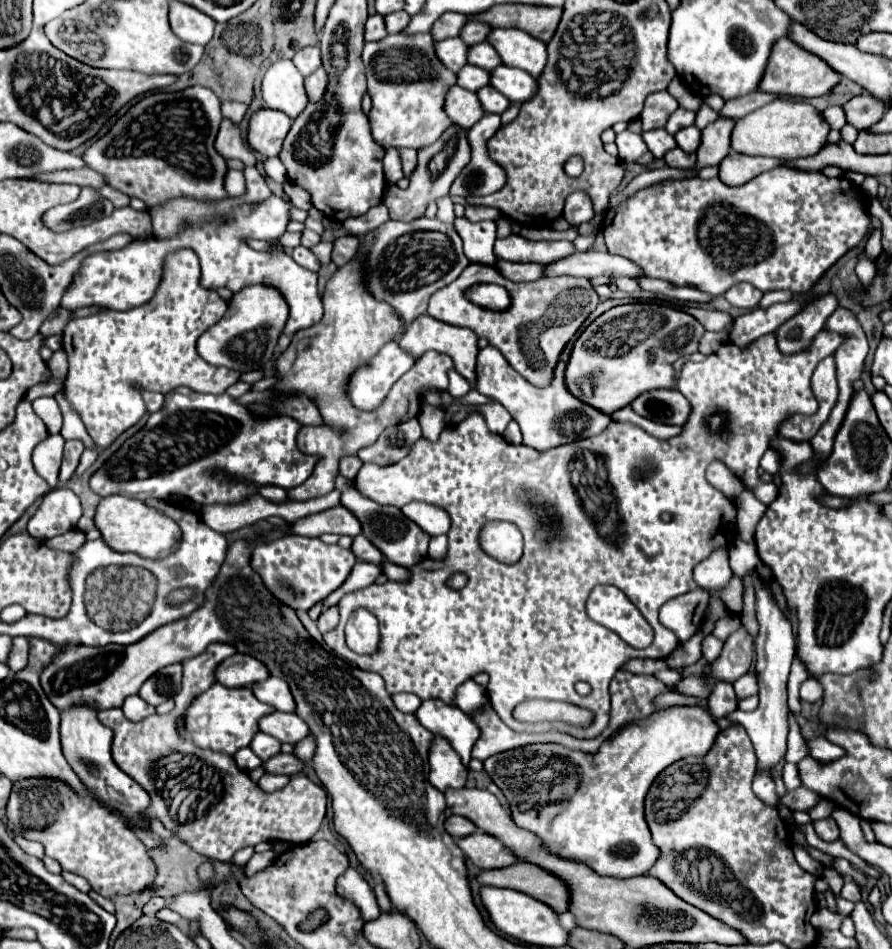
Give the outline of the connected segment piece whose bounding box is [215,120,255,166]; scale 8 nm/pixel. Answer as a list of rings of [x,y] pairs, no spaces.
[[[229,120],[221,122],[221,130],[217,134],[215,148],[225,158],[239,158],[247,166],[255,164],[255,156],[253,156],[251,148],[245,146],[245,142],[243,142],[243,138],[239,134],[239,128]]]

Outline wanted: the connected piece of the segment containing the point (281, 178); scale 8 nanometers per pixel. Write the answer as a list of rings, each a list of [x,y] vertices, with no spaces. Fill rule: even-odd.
[[[275,156],[275,158],[267,158],[265,162],[263,162],[263,166],[265,166],[265,172],[267,172],[267,176],[269,178],[273,178],[275,182],[285,182],[285,166],[281,164],[281,160]]]

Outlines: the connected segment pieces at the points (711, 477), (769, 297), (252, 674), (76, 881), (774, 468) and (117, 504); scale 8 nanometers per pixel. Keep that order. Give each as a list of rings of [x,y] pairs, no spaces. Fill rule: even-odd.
[[[713,462],[711,466],[709,466],[709,470],[707,470],[707,480],[717,488],[717,490],[721,490],[721,492],[725,492],[729,498],[737,498],[739,494],[741,494],[741,490],[743,490],[743,486],[741,486],[741,482],[735,478],[735,476],[731,476],[731,472],[721,464],[721,462]]]
[[[767,292],[767,294],[763,294],[763,308],[769,308],[779,302],[789,302],[791,298],[793,298],[791,292]]]
[[[233,654],[215,668],[215,680],[229,688],[251,686],[265,678],[269,678],[267,668],[253,656],[245,656],[245,654]]]
[[[61,872],[61,876],[63,876],[71,886],[79,888],[81,892],[89,892],[89,890],[91,890],[89,882],[87,882],[83,876],[77,876],[77,874],[73,874],[73,872]]]
[[[769,448],[761,458],[761,468],[769,474],[777,474],[781,468],[781,456],[777,452],[773,452],[773,448]]]
[[[125,496],[103,498],[95,512],[95,528],[101,532],[101,538],[115,552],[137,552],[147,558],[165,558],[179,544],[179,528],[161,512],[153,512],[141,500]]]

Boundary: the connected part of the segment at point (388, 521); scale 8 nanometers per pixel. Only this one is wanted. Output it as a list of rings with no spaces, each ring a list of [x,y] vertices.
[[[343,476],[337,478],[337,488],[341,488],[343,496],[341,496],[341,504],[345,508],[349,508],[349,512],[361,522],[363,528],[363,536],[393,564],[397,566],[413,566],[417,562],[421,562],[427,554],[427,542],[429,536],[411,520],[407,520],[399,508],[395,506],[383,506],[383,504],[375,504],[373,500],[367,500],[365,496],[361,496],[359,490],[355,488],[345,488],[347,480]]]

